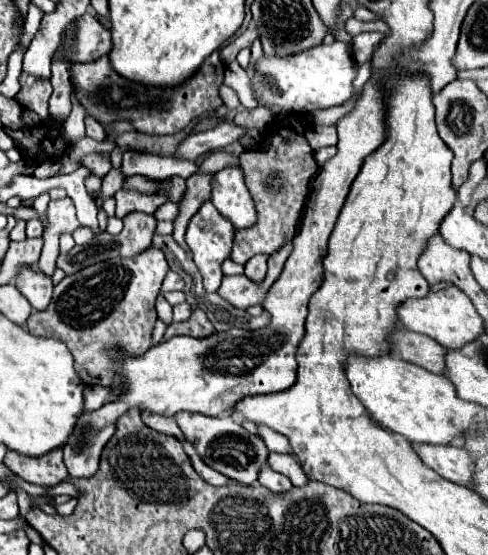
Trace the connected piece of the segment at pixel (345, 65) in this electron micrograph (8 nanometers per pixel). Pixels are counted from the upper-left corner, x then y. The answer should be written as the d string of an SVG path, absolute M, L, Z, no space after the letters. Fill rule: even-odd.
M341 41L333 45L317 45L295 55L263 55L257 63L249 65L251 89L261 107L277 105L281 109L301 109L311 113L331 105L341 105L353 95L351 81L355 79L355 61L349 47Z

